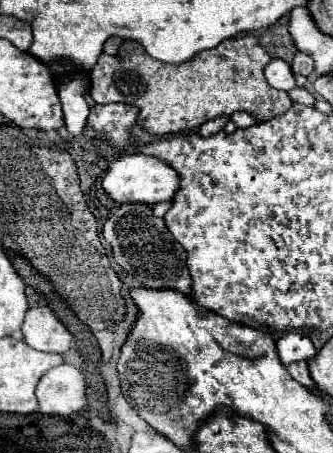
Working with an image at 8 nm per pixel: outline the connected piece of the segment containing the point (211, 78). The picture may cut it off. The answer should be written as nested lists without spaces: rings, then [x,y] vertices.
[[[242,35],[242,37],[230,37],[222,41],[216,49],[208,49],[192,57],[190,61],[184,61],[180,65],[168,65],[162,61],[152,59],[144,47],[136,41],[124,41],[116,55],[102,53],[94,69],[90,71],[90,95],[98,105],[106,103],[126,103],[140,109],[138,113],[138,125],[148,131],[150,135],[170,135],[170,133],[186,133],[194,131],[208,119],[216,117],[228,117],[236,111],[246,111],[256,117],[258,123],[268,121],[272,117],[278,117],[286,113],[294,103],[288,97],[286,91],[272,89],[264,79],[264,67],[270,61],[270,55],[258,45],[258,39],[254,35]]]

